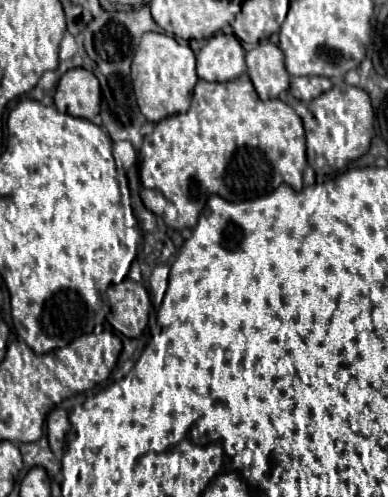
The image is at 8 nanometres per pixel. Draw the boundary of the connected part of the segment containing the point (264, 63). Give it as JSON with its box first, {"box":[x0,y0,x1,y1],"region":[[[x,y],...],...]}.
{"box":[246,43,290,101],"region":[[[274,43],[258,45],[246,53],[248,75],[262,101],[276,99],[290,85],[290,75],[284,67],[284,53]]]}

